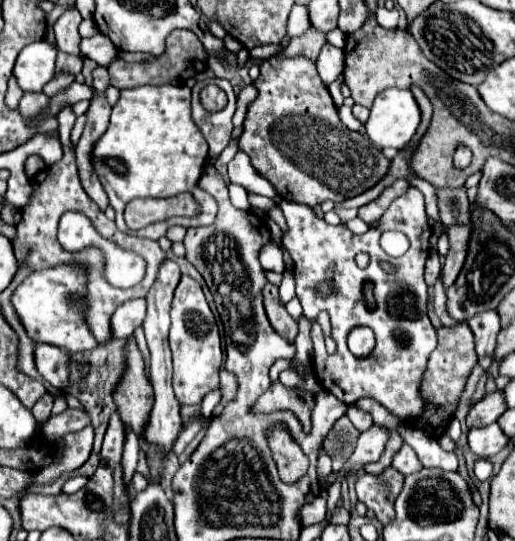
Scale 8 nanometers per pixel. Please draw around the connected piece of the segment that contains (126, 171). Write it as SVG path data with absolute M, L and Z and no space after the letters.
M138 86L120 92L118 104L112 108L110 126L92 148L92 166L106 190L114 190L114 196L124 206L134 198L170 198L180 192L192 192L200 212L192 218L170 218L154 222L142 230L130 230L124 224L122 210L116 210L116 226L132 236L158 240L172 224L206 226L216 218L218 205L208 192L196 186L204 162L208 158L208 142L190 116L190 88L188 86Z

